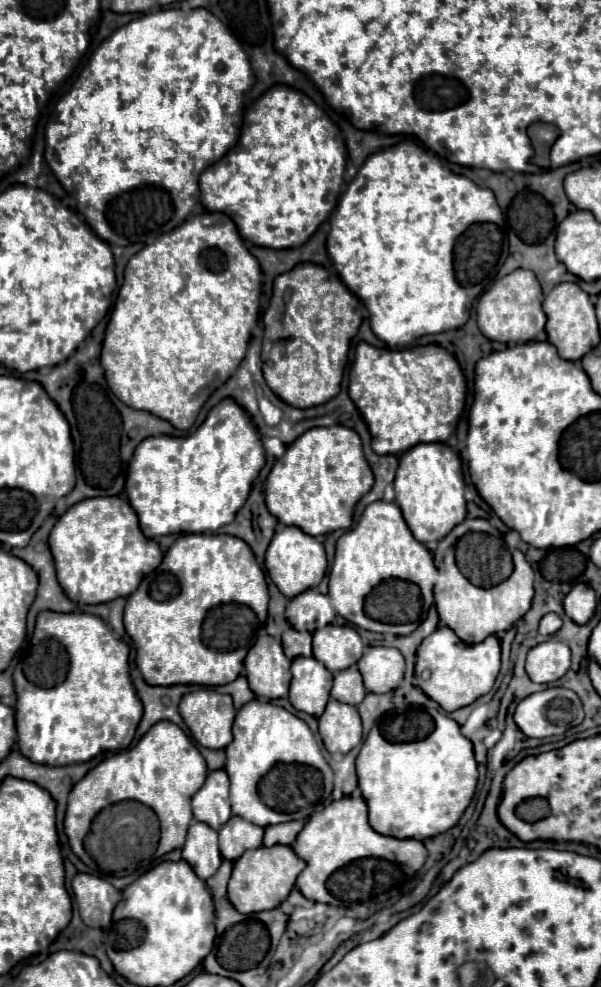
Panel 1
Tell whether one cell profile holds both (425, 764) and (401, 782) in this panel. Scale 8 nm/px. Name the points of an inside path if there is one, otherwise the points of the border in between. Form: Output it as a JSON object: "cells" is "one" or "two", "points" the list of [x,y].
{"cells":"one","points":[[413,770]]}

